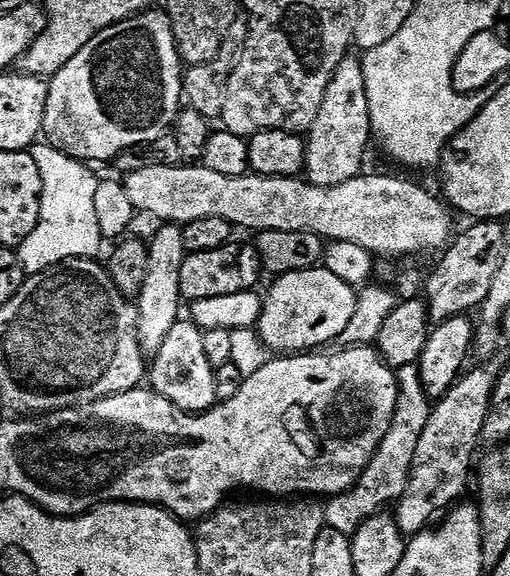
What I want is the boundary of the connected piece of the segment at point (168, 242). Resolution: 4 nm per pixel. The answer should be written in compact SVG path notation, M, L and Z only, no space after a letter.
M165 223L160 228L161 230L154 235L153 241L148 242L147 283L143 283L143 291L135 299L139 343L141 350L147 355L157 354L159 347L163 347L163 339L167 339L167 331L175 327L175 323L183 313L183 298L179 291L179 271L183 271L187 254L183 247L182 226L176 223Z

